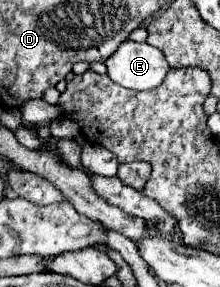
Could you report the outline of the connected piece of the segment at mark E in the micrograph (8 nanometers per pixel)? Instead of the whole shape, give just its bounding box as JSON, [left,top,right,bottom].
[104,40,170,92]

